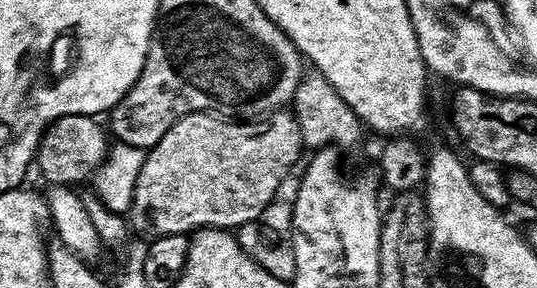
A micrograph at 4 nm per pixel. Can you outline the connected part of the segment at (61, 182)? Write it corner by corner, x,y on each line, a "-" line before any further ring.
66,115
56,122
52,123
43,136
40,137
40,147
36,149
36,157
34,159
35,169
40,169
40,174
45,178
45,183
53,186
66,186
69,188
79,187
79,182
86,183
93,177
96,170
103,165
105,158
110,149
110,138
104,130
99,126
97,119
93,115

